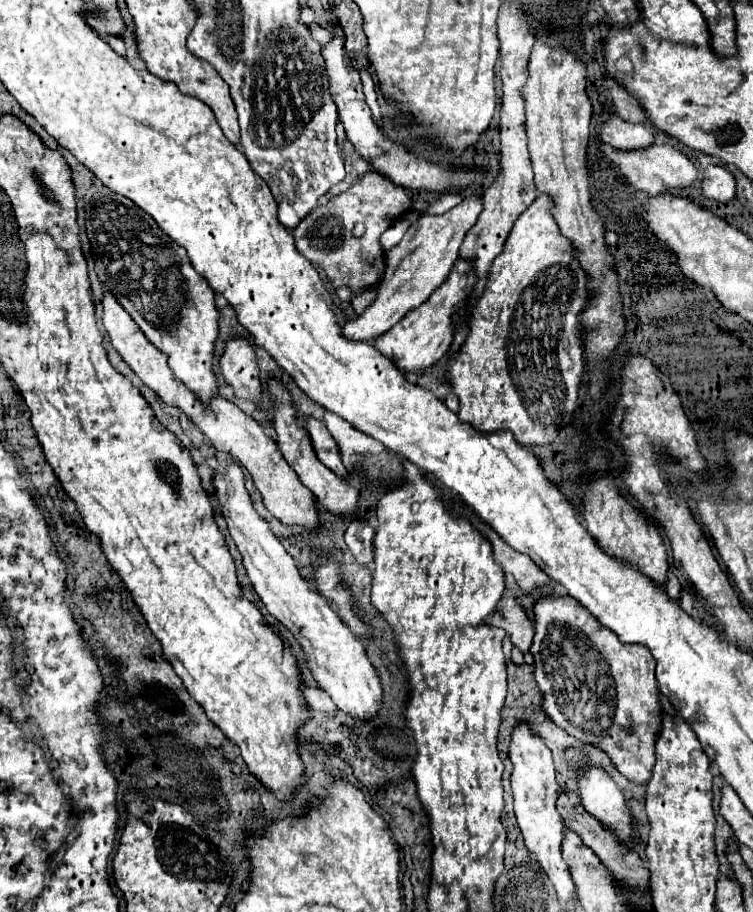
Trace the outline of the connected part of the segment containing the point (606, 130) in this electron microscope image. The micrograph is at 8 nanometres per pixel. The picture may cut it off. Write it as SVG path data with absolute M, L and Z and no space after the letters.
M614 116L600 122L598 128L600 128L602 142L618 150L640 150L644 146L654 144L654 136L646 128L646 124L632 124Z

